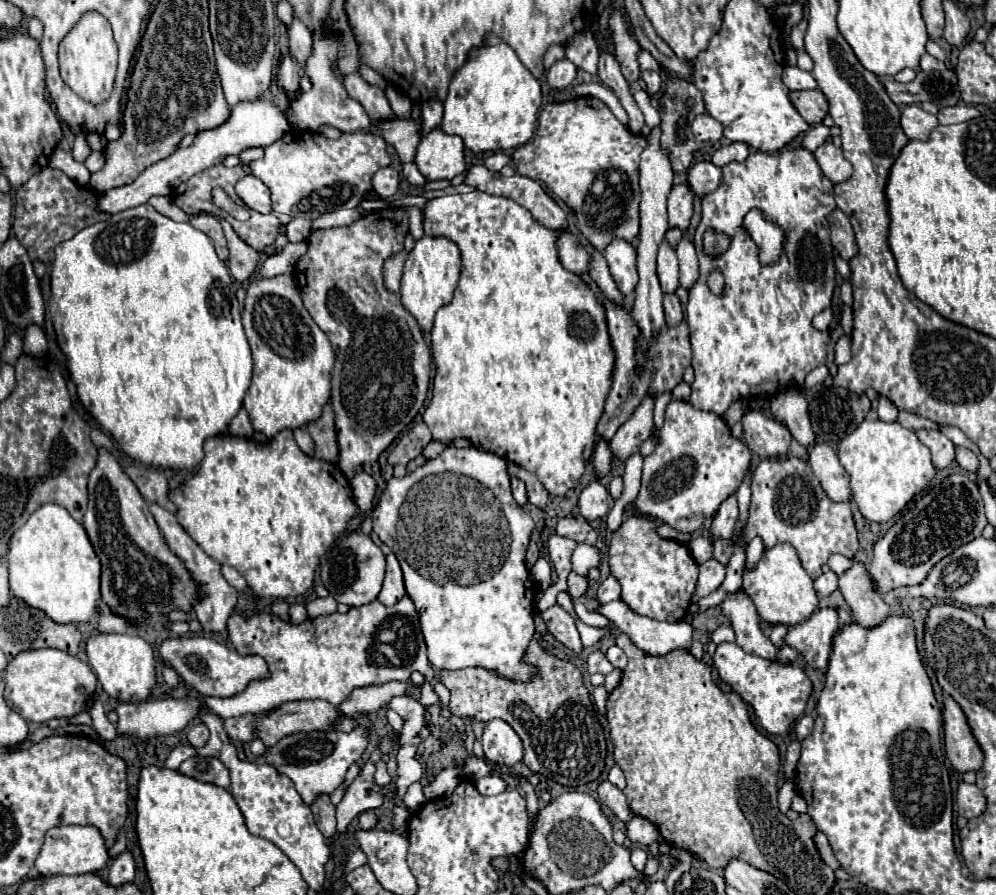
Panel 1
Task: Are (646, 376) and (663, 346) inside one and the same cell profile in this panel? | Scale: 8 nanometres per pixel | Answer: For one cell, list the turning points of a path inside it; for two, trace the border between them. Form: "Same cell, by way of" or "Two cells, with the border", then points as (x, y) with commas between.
Same cell, by way of (651, 359)

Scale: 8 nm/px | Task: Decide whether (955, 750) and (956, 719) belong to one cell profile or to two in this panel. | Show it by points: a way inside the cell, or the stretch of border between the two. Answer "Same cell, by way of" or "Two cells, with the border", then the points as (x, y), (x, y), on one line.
Same cell, by way of (949, 734)

